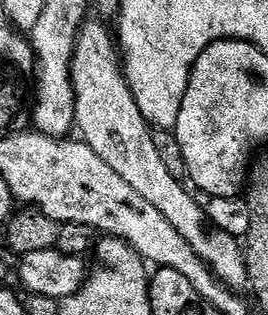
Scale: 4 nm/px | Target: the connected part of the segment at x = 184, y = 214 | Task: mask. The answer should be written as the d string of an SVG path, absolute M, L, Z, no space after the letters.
M84 20L79 29L79 36L75 39L75 54L71 60L71 82L75 92L75 129L78 136L86 141L89 147L93 147L93 151L97 151L97 155L101 155L101 159L105 159L105 163L109 163L109 167L113 167L113 171L117 171L117 175L121 175L121 179L125 179L125 183L129 183L129 187L133 187L133 191L141 195L141 199L146 199L153 207L157 207L157 211L161 211L161 215L165 215L165 219L169 219L169 223L177 227L177 235L181 235L181 239L185 239L189 247L197 251L201 260L214 271L216 277L228 289L242 290L242 285L244 288L248 284L244 246L236 238L212 227L196 203L192 190L184 182L169 175L157 152L157 146L153 143L147 120L141 115L135 96L131 94L131 89L127 85L124 70L121 68L121 57L113 42L112 34L111 37L107 34L107 29L103 26L106 24L102 20L91 20Z

